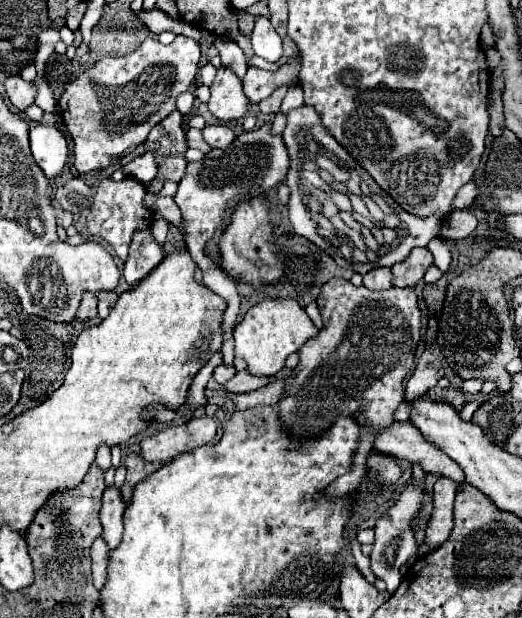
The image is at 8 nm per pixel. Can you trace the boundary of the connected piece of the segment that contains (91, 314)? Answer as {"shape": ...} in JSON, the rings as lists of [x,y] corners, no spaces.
{"shape":[[[86,292],[84,298],[82,298],[82,304],[80,304],[80,310],[78,310],[78,320],[88,320],[88,318],[96,318],[98,312],[96,312],[96,306],[98,306],[98,300],[94,294]]]}

